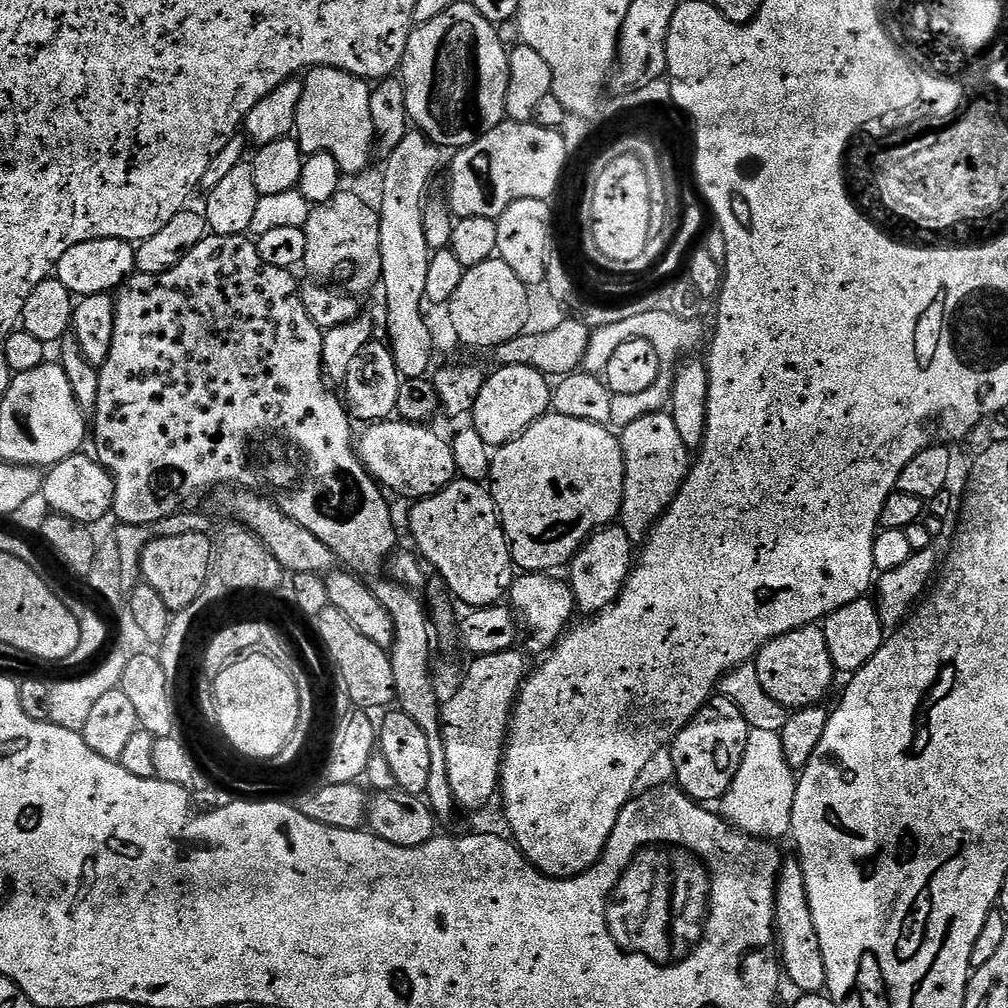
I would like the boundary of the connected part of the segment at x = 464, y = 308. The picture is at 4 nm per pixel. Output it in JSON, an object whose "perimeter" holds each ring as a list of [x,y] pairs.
{"perimeter":[[[498,258],[467,269],[458,290],[454,290],[454,298],[448,304],[460,344],[495,350],[500,344],[523,333],[530,321],[528,290],[529,285],[523,284],[518,274],[514,274],[514,270],[510,270],[510,266]]]}

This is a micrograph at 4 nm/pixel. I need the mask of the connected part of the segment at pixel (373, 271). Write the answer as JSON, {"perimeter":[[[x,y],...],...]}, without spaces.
{"perimeter":[[[341,190],[326,202],[315,205],[308,213],[308,221],[304,223],[303,230],[306,234],[306,258],[303,267],[313,281],[323,282],[328,286],[335,286],[345,294],[361,294],[368,292],[372,287],[381,283],[382,253],[379,246],[380,213],[372,208],[356,192]]]}

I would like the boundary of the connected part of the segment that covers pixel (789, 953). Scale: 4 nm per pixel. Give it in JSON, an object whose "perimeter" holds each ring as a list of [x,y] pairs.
{"perimeter":[[[796,858],[785,859],[780,865],[780,879],[776,887],[776,934],[778,937],[778,956],[782,961],[782,972],[797,988],[800,994],[820,994],[826,988],[826,962],[822,958],[822,950],[818,942],[818,930],[814,930],[814,918],[810,914],[808,895],[804,885],[804,872],[800,869],[800,861]]]}

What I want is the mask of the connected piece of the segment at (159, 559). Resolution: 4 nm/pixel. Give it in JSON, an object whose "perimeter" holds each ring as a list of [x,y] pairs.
{"perimeter":[[[202,533],[152,540],[141,554],[143,583],[154,588],[172,614],[178,613],[192,605],[198,594],[202,594],[212,570],[213,555],[213,541]]]}

